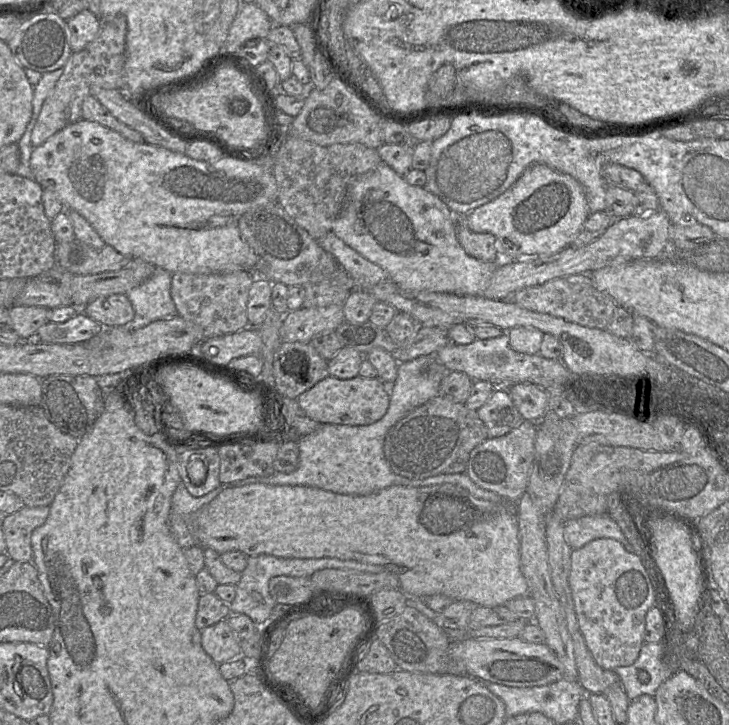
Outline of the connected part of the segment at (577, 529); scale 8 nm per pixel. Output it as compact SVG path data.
M608 513L566 521L564 523L564 537L573 550L595 539L610 538L621 543L626 551L634 552L618 524Z

